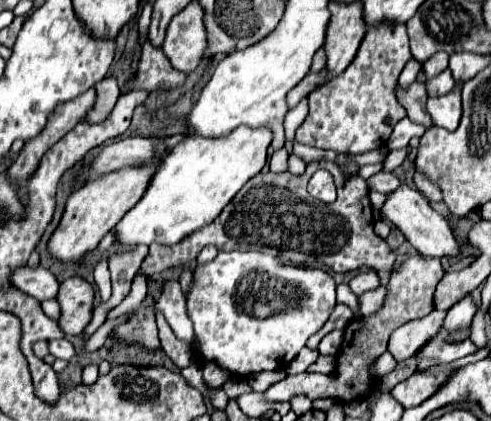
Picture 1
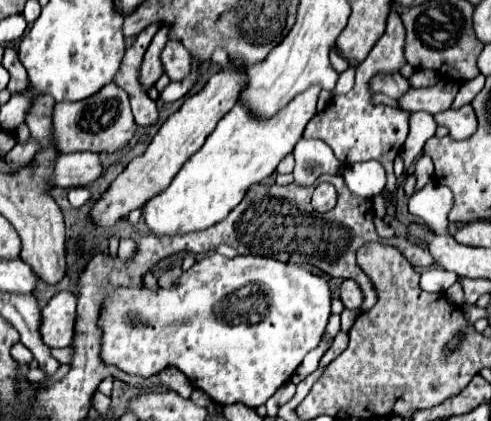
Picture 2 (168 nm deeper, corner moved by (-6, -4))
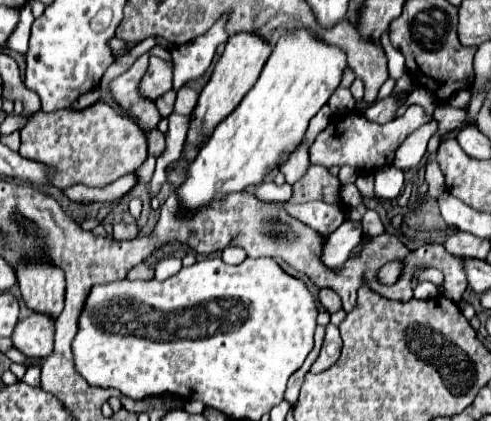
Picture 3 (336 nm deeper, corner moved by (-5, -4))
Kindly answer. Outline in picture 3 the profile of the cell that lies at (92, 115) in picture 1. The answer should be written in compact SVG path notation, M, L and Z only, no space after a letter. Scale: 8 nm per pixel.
M99 101L83 111L71 111L71 109L59 109L55 113L43 113L37 111L29 117L29 123L21 129L21 153L27 159L35 159L49 167L51 179L49 183L63 189L75 183L87 185L87 187L107 187L121 179L123 175L135 173L143 161L147 159L147 137L141 135L141 129L131 123L129 119L121 117L113 107Z

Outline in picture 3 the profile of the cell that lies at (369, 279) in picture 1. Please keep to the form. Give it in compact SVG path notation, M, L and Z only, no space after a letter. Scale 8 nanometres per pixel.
M321 289L319 295L317 295L317 301L323 305L323 309L325 309L327 313L335 313L335 311L341 309L341 299L339 299L339 295L337 295L335 291L331 291L331 289Z

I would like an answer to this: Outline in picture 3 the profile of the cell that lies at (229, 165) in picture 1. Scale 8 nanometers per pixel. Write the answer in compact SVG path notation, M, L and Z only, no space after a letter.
M303 27L283 35L255 87L243 97L235 111L217 125L207 145L199 149L197 159L189 165L189 177L179 189L185 211L195 211L213 199L221 199L229 191L259 185L279 157L301 143L311 117L317 115L339 87L345 69L345 51L317 41L313 35L307 35Z

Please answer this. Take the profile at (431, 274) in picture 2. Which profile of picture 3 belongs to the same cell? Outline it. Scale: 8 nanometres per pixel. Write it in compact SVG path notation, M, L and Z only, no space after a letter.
M423 281L423 283L417 283L417 287L413 289L413 297L415 299L431 299L431 297L437 297L439 291L433 283L429 281Z

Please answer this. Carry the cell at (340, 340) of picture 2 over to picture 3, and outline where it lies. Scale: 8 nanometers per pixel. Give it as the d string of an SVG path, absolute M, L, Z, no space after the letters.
M327 325L325 327L325 339L323 339L323 347L321 353L317 357L317 361L311 365L311 373L321 373L325 369L329 369L341 355L341 335L339 329L335 325Z

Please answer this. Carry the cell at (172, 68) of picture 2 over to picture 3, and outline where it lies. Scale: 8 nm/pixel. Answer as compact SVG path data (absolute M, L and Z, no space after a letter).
M153 57L147 73L143 75L143 79L139 83L139 91L143 91L145 99L155 101L171 89L171 79L173 79L173 63Z

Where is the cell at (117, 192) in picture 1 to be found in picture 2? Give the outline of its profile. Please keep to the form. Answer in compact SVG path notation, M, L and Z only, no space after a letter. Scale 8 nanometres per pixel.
M222 69L220 73L212 75L200 93L188 97L182 103L182 107L164 121L164 125L152 137L146 151L140 157L134 157L124 167L124 171L112 181L112 185L98 199L94 199L88 219L102 229L112 229L132 209L140 209L148 199L152 199L160 191L164 191L172 183L174 175L180 171L182 163L196 149L202 147L204 139L208 137L208 133L212 133L216 123L222 119L222 115L226 115L236 105L236 99L238 99L238 93L242 87L244 87L242 73L236 73L232 69L230 71Z

